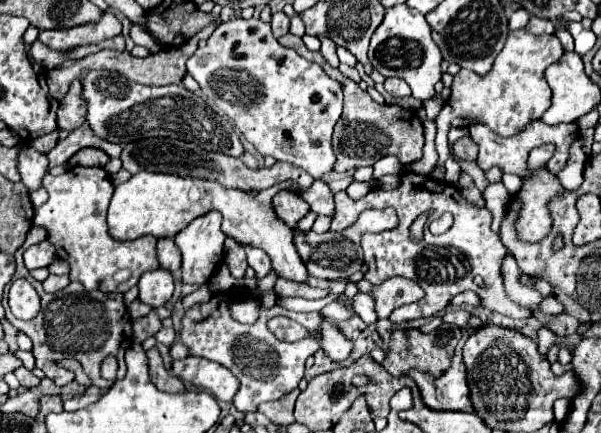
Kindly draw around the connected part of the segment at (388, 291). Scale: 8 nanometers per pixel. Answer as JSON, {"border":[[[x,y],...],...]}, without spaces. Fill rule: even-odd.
{"border":[[[391,278],[391,280],[377,284],[377,286],[362,279],[361,282],[357,282],[357,286],[361,292],[373,294],[373,298],[377,302],[375,310],[377,310],[379,318],[387,318],[395,308],[415,302],[423,294],[423,290],[415,282],[409,282],[405,278]]]}

